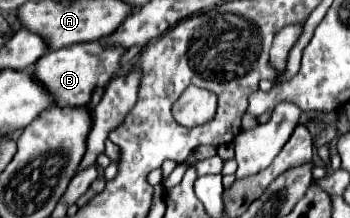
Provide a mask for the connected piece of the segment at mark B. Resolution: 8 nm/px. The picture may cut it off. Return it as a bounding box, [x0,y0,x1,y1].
[29,41,125,107]

